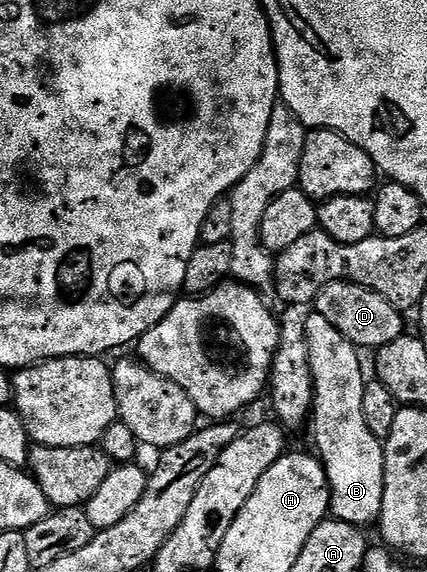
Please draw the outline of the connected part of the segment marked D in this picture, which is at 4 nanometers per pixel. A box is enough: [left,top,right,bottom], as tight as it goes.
[315,279,405,351]

